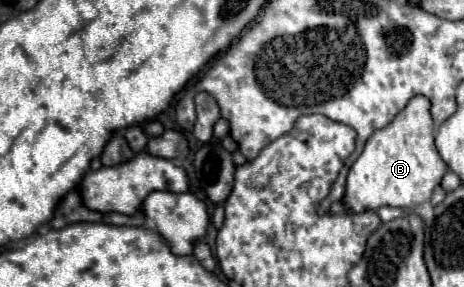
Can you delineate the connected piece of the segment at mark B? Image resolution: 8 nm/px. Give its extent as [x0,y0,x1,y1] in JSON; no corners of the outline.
[346,95,448,213]

